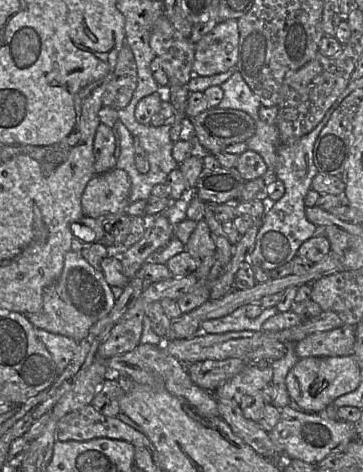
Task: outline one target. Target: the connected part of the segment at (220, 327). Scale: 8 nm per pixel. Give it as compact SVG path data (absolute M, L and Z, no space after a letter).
M239 307L228 315L202 322L199 331L208 334L223 334L244 330L260 331L263 323L277 313L277 308L271 307L263 309L258 317L251 319L245 315L244 307Z

